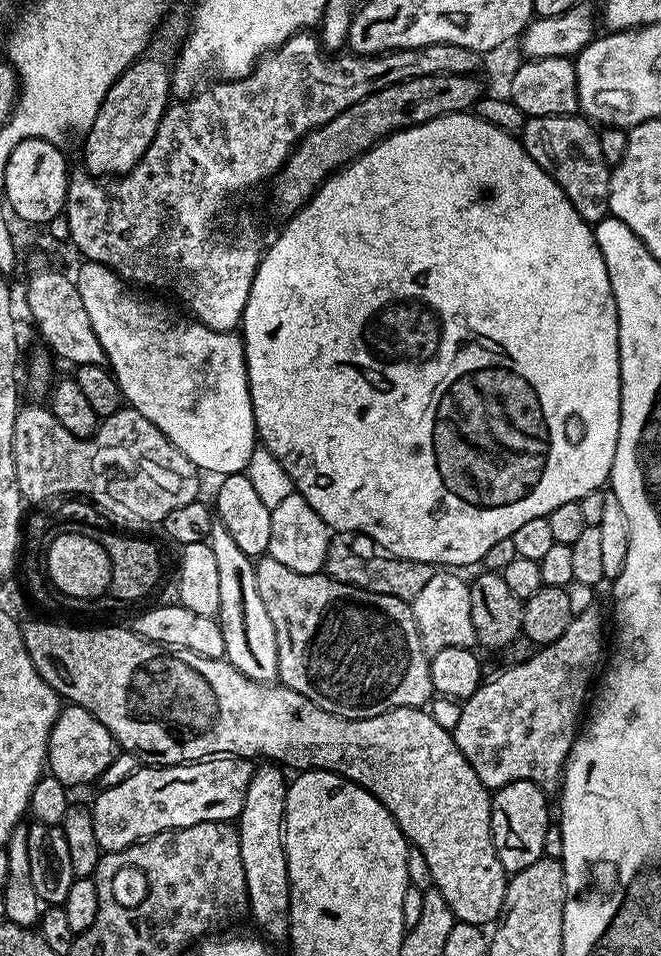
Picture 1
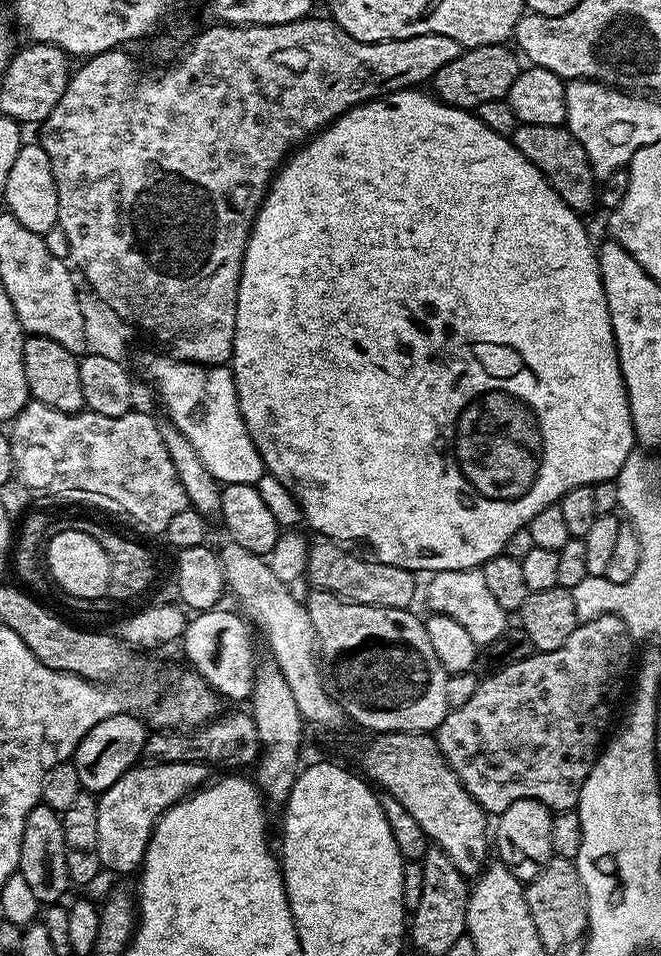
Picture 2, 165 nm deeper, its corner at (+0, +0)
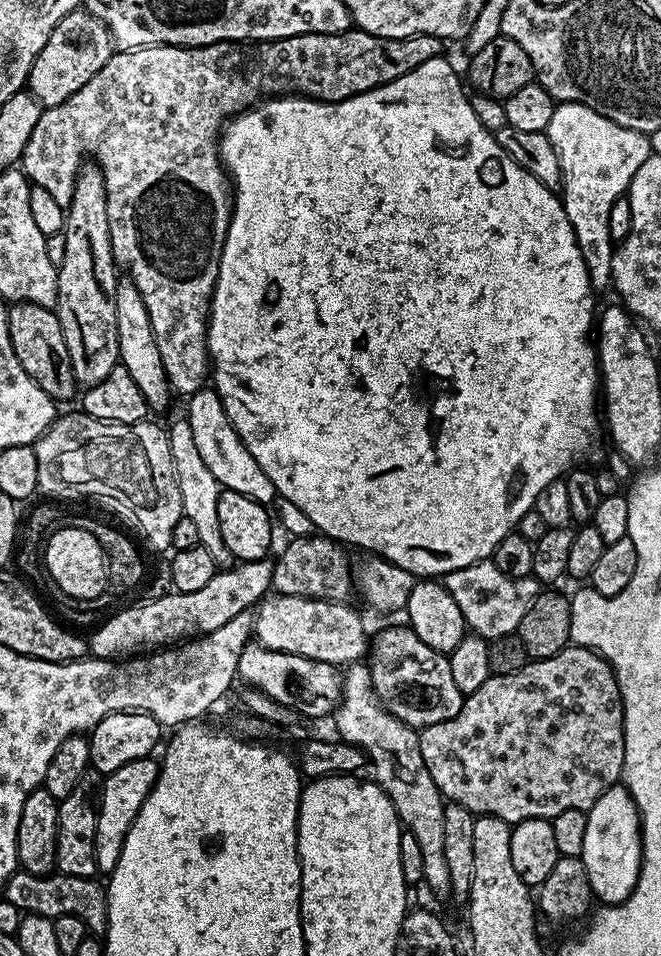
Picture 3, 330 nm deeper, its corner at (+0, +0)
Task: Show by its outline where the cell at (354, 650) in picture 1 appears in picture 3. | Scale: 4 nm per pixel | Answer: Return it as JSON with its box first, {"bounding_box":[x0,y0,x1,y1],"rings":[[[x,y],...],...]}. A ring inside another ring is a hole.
{"bounding_box":[370,630,465,730],"rings":[[[411,630],[388,632],[377,644],[375,641],[370,652],[371,660],[370,683],[376,699],[384,705],[384,709],[390,714],[394,714],[394,718],[406,722],[410,727],[417,730],[429,728],[454,718],[458,714],[458,710],[462,710],[465,693],[458,690],[454,677],[450,675],[450,662],[447,655],[430,650],[430,646],[426,646],[426,642],[422,642],[422,638],[418,638],[418,634],[414,634]]]}

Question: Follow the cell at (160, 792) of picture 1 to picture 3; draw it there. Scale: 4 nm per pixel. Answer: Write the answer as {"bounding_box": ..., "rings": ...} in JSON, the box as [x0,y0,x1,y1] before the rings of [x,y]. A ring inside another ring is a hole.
{"bounding_box":[96,756,159,874],"rings":[[[143,756],[134,762],[126,762],[126,766],[107,773],[103,777],[104,789],[101,790],[100,796],[98,792],[96,814],[97,873],[110,874],[114,870],[114,866],[118,866],[118,858],[122,854],[126,834],[130,834],[130,826],[134,822],[138,810],[142,810],[142,802],[146,802],[159,773],[159,763],[152,756]]]}

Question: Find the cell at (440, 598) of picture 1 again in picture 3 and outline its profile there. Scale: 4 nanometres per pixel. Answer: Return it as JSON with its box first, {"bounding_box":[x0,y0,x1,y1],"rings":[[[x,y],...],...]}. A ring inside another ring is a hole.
{"bounding_box":[442,559,542,642],"rings":[[[491,559],[479,560],[462,570],[454,570],[443,577],[442,583],[450,598],[458,602],[465,625],[489,642],[513,635],[519,629],[526,610],[530,610],[534,598],[538,598],[542,591],[542,585],[535,576],[510,578],[502,574]]]}

